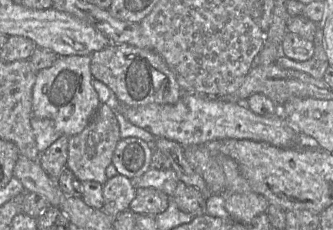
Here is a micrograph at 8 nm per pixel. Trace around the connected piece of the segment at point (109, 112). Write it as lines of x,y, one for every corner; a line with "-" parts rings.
101,103
85,129
69,137
67,168
81,181
96,181
105,184
106,169
112,163
117,143
121,139
116,111
107,103

